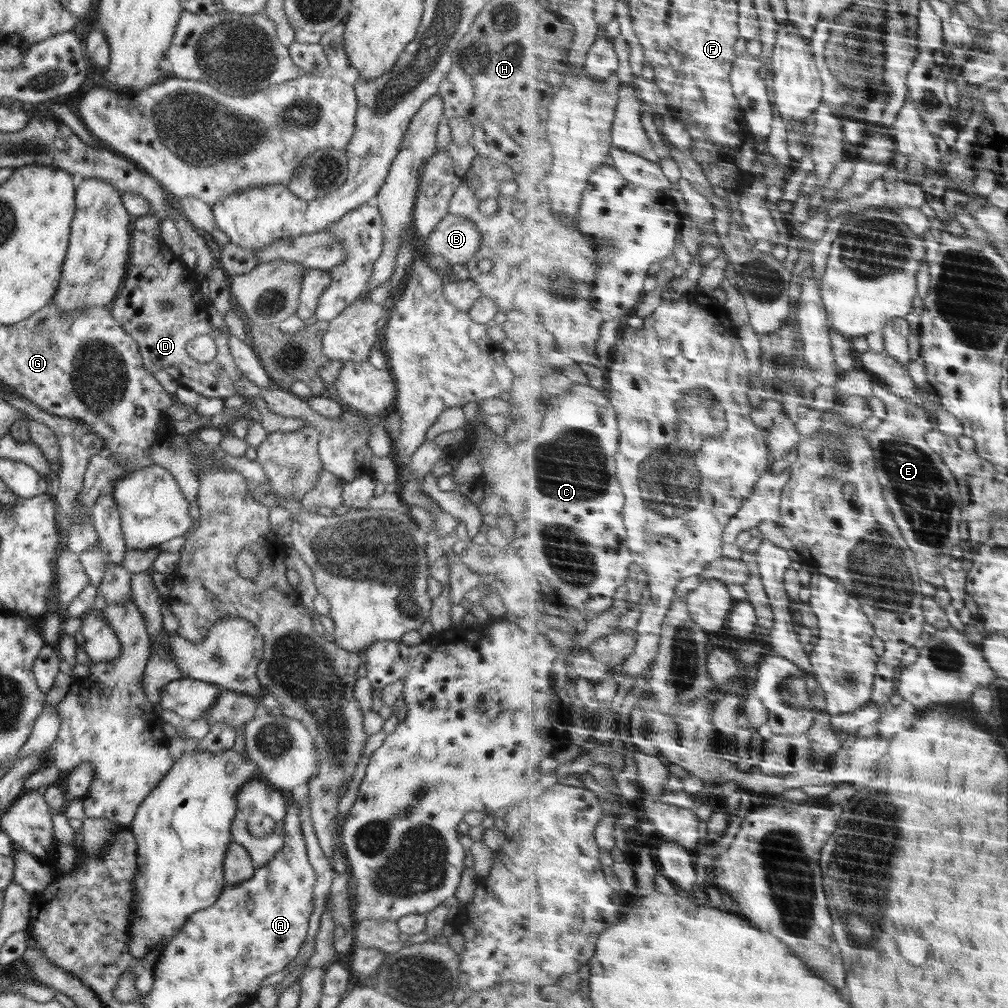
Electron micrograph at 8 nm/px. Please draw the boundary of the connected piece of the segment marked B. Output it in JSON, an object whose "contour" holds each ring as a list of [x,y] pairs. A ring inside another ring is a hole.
{"contour":[[[448,213],[428,237],[429,252],[443,256],[449,267],[471,263],[479,251],[481,235],[470,221]]]}

